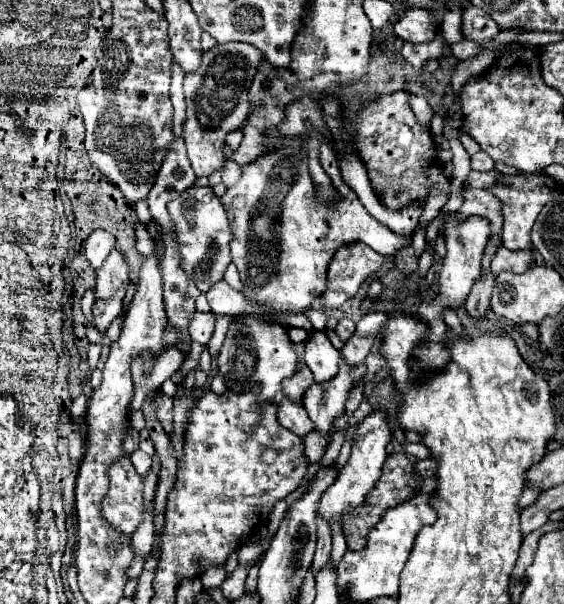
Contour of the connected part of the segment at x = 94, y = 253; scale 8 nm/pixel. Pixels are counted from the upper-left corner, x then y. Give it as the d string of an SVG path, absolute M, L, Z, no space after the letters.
M96 229L86 239L86 257L88 257L88 263L94 269L102 267L102 263L106 261L112 245L114 245L114 235L108 233L108 231L104 231L104 229Z

